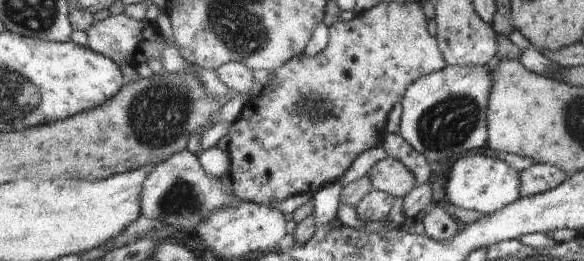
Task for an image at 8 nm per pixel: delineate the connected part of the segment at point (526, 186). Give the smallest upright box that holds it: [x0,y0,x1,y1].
[519,164,568,199]

